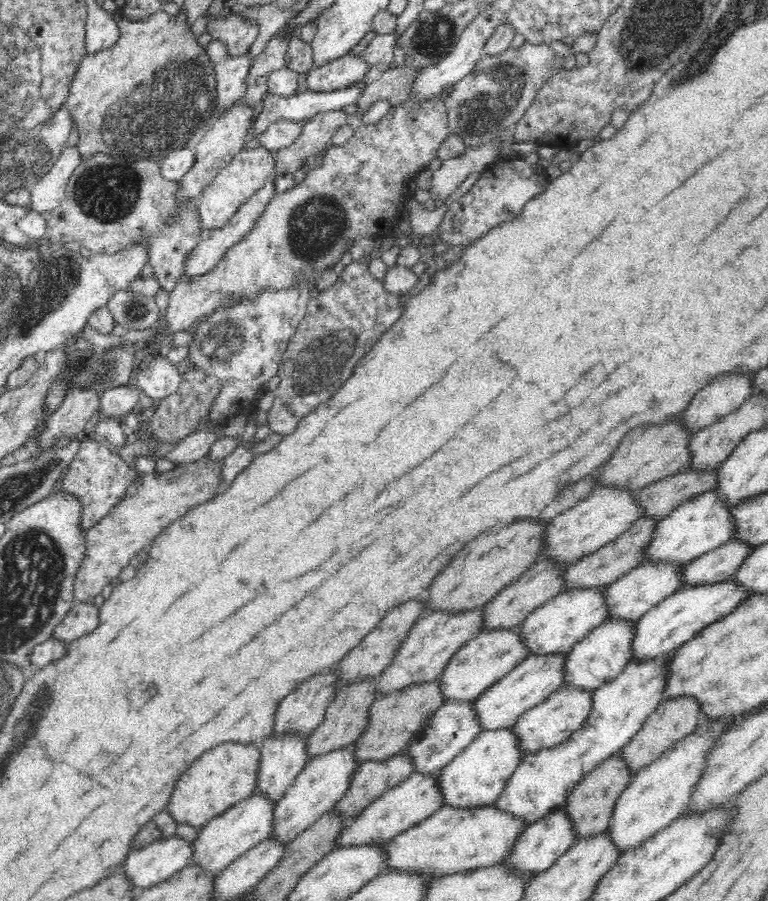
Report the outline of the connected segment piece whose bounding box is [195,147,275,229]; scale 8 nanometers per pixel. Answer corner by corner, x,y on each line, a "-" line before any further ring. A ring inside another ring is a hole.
258,147
253,150
242,150
235,154
231,161
212,180
210,186
202,192
195,202
199,221
203,229
219,229
242,207
245,202
258,192
275,170
274,153
266,148

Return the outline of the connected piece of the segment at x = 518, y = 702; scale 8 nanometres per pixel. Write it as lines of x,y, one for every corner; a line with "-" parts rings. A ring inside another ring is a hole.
565,654
527,656
506,676
489,686
475,701
473,711
481,731
510,729
518,717
538,703
544,702
556,689
563,686
562,667

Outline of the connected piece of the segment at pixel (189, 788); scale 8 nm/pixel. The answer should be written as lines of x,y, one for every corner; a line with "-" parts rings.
230,742
202,754
184,774
180,774
178,782
174,784
170,802
165,806
167,813
177,824
190,824
194,828
200,828
227,808
255,794
259,748
258,743

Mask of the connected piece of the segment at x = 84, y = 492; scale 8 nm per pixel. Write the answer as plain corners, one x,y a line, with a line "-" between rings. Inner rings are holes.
92,436
81,438
81,447
67,466
66,470
59,476
55,491
72,495
80,505
82,514
78,520
78,529
84,532
95,526
114,505
118,504
126,495
126,490
130,487
140,473
130,467
130,464
122,458
120,453
116,453
110,448
106,448
96,442

